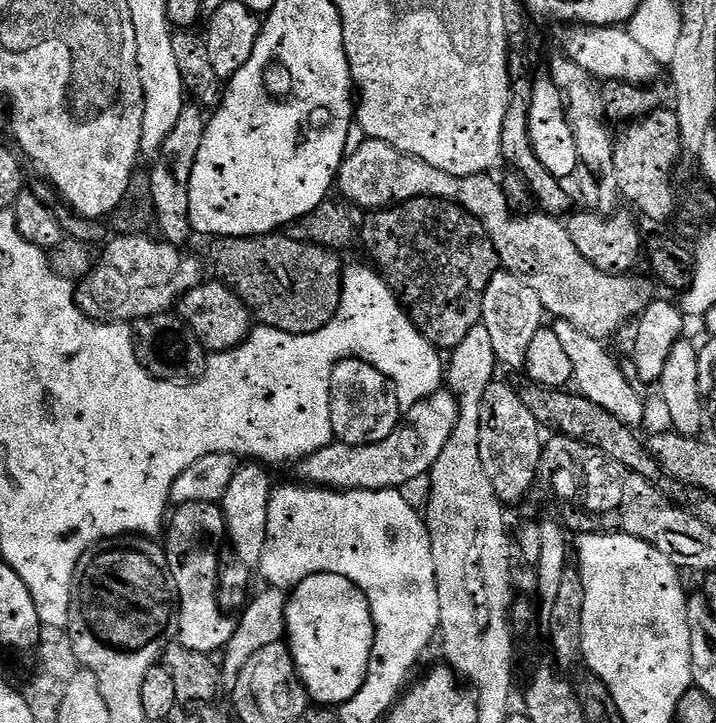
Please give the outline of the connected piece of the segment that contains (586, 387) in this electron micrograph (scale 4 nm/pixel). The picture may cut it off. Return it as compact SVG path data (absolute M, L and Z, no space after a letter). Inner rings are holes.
M562 319L555 321L554 327L558 339L566 350L572 363L572 379L574 388L581 396L585 396L590 402L597 403L610 414L614 414L624 424L639 426L644 420L644 400L636 393L637 385L624 377L622 369L616 365L616 360L607 352L605 341L590 338L590 334L582 334L578 326L570 326L570 322Z

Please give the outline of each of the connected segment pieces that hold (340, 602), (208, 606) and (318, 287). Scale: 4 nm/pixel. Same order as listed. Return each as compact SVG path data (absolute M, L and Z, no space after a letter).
M314 574L291 589L288 596L286 622L288 623L286 643L292 650L296 669L308 692L309 701L320 706L339 706L354 698L354 694L362 690L362 682L366 682L376 633L372 611L362 590L358 590L354 582L338 574Z
M206 502L181 504L175 511L167 521L168 541L163 541L162 547L168 555L170 574L174 574L174 582L180 595L178 643L186 646L186 650L216 654L227 646L230 638L234 638L236 629L236 620L220 613L222 605L218 595L222 563L216 557L215 548L220 543L223 545L226 540L224 514L219 504Z
M286 234L230 236L219 244L215 275L242 298L263 327L305 336L322 330L336 317L345 265L340 264L333 249L307 244Z

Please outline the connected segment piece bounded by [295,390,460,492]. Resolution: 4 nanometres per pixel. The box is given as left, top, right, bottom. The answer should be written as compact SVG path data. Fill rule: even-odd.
M441 390L432 396L428 396L422 402L418 402L413 408L403 413L400 425L390 434L390 438L382 438L382 442L354 446L333 442L322 450L310 454L304 460L295 465L296 472L301 476L303 483L318 488L330 488L342 492L350 490L386 490L387 488L403 489L403 484L412 484L419 476L427 477L432 471L434 462L438 462L438 454L442 454L450 434L454 434L454 426L458 422L460 402L455 392Z

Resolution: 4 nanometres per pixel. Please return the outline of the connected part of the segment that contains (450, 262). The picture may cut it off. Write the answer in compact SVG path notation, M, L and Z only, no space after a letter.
M423 196L422 198L407 200L401 204L393 204L391 208L381 208L365 216L368 217L365 218L364 224L362 220L358 228L359 243L361 245L364 243L365 250L376 259L374 261L375 267L380 275L387 280L388 285L398 293L398 299L404 305L404 310L414 322L416 329L438 350L451 350L459 346L462 338L466 338L466 334L470 334L470 330L474 330L474 326L481 323L484 315L484 291L486 286L490 286L494 274L501 267L500 256L496 252L494 242L490 238L488 231L482 226L480 219L454 202L439 200L433 196Z

